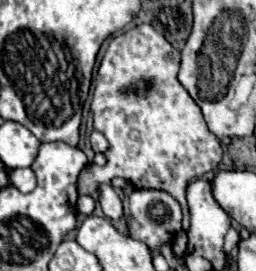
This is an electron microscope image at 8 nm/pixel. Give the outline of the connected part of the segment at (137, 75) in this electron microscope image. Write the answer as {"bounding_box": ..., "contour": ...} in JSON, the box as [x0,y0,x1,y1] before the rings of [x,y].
{"bounding_box":[78,25,222,229],"contour":[[[138,25],[122,35],[116,35],[104,53],[98,69],[98,79],[92,95],[92,119],[94,129],[100,131],[110,147],[104,153],[106,165],[88,165],[79,175],[78,194],[94,195],[100,183],[110,183],[112,177],[122,177],[132,183],[134,189],[160,189],[170,193],[182,205],[182,229],[188,229],[188,205],[186,187],[190,179],[216,169],[222,161],[220,139],[208,131],[200,107],[188,95],[188,91],[176,79],[180,67],[180,51],[176,51],[152,25]]]}

